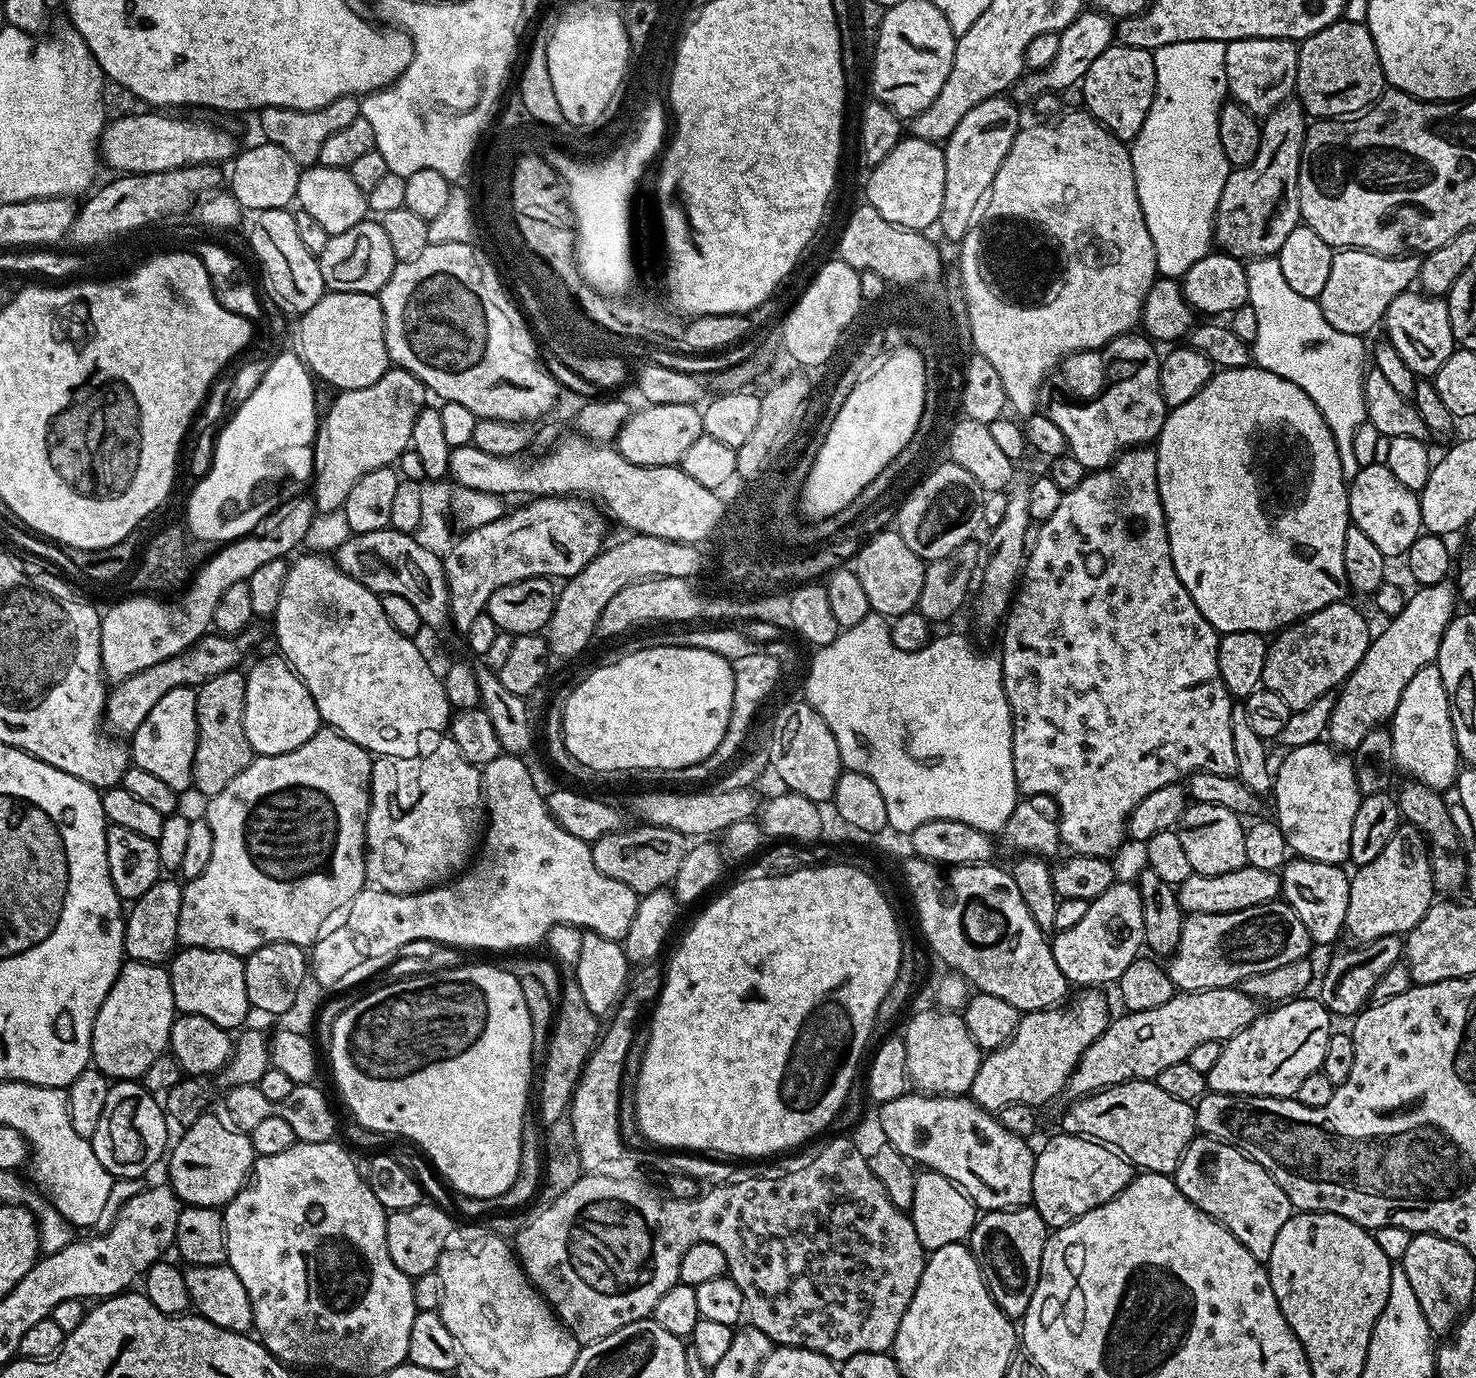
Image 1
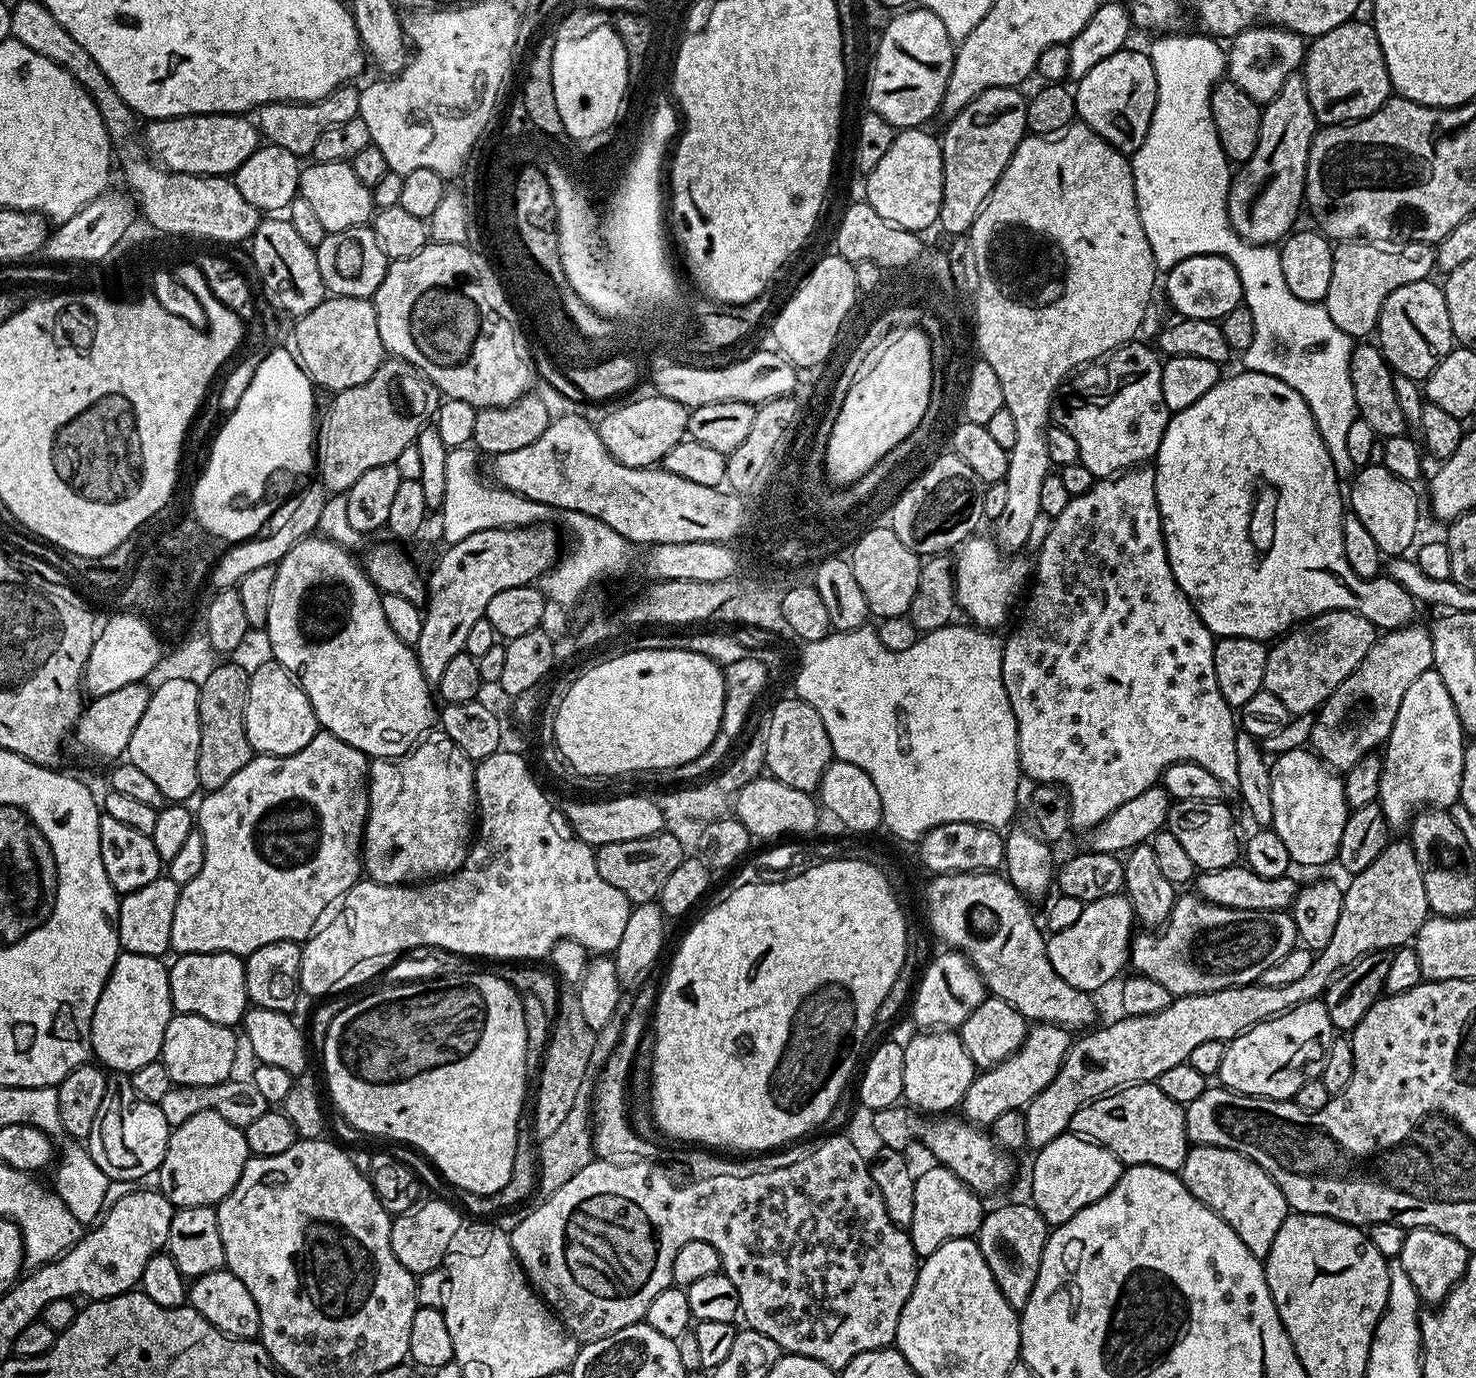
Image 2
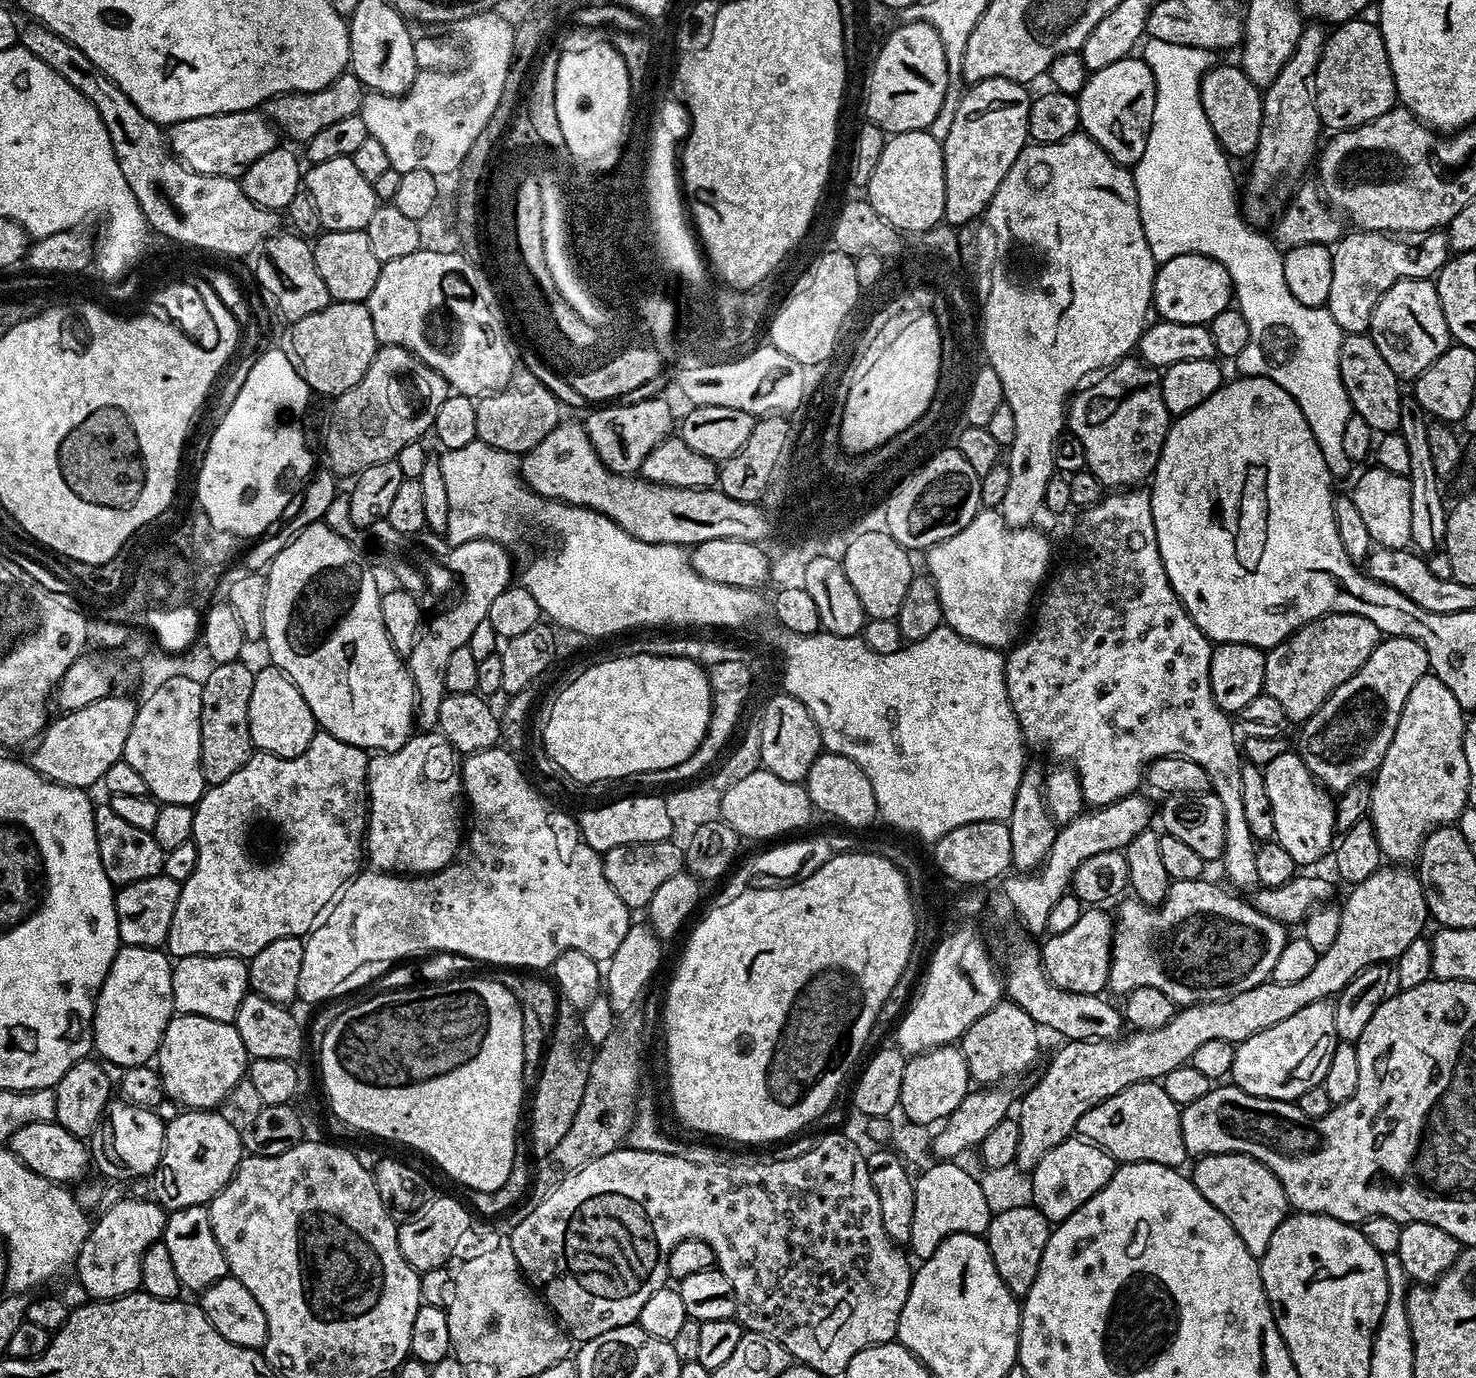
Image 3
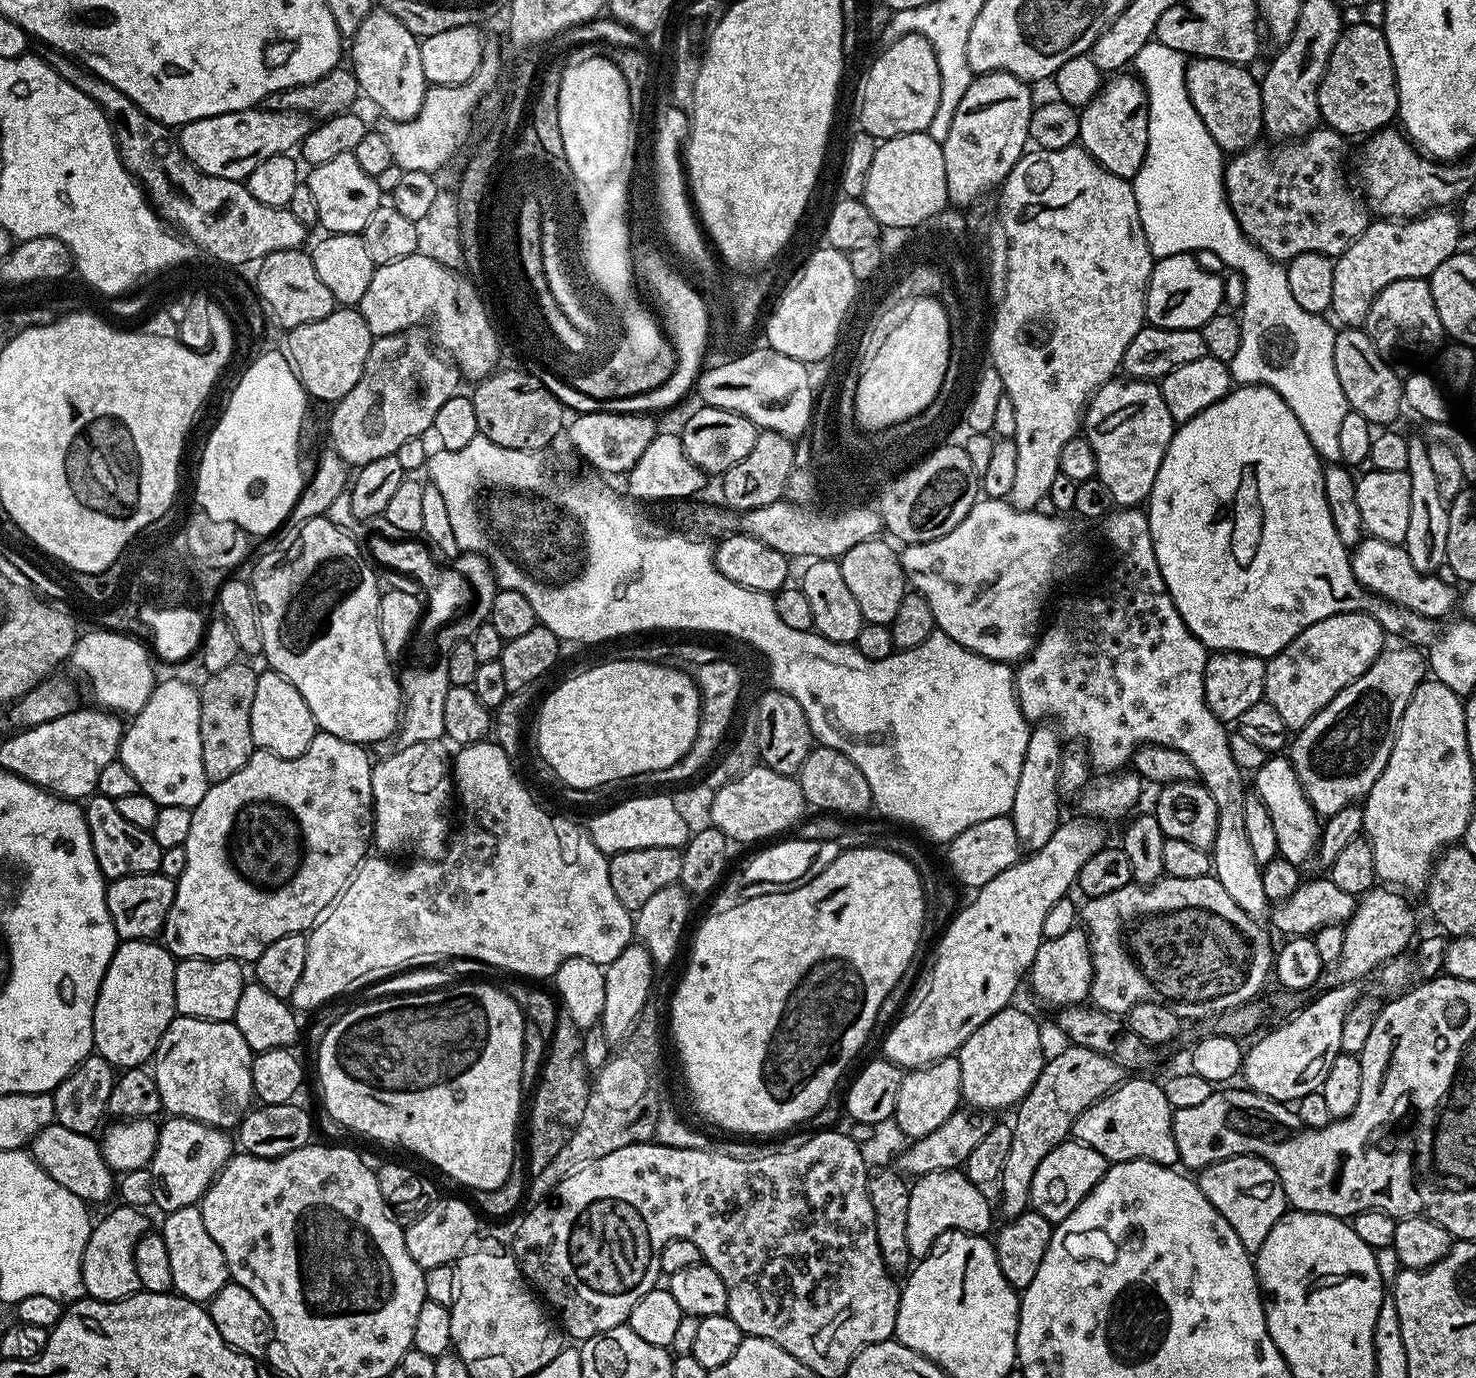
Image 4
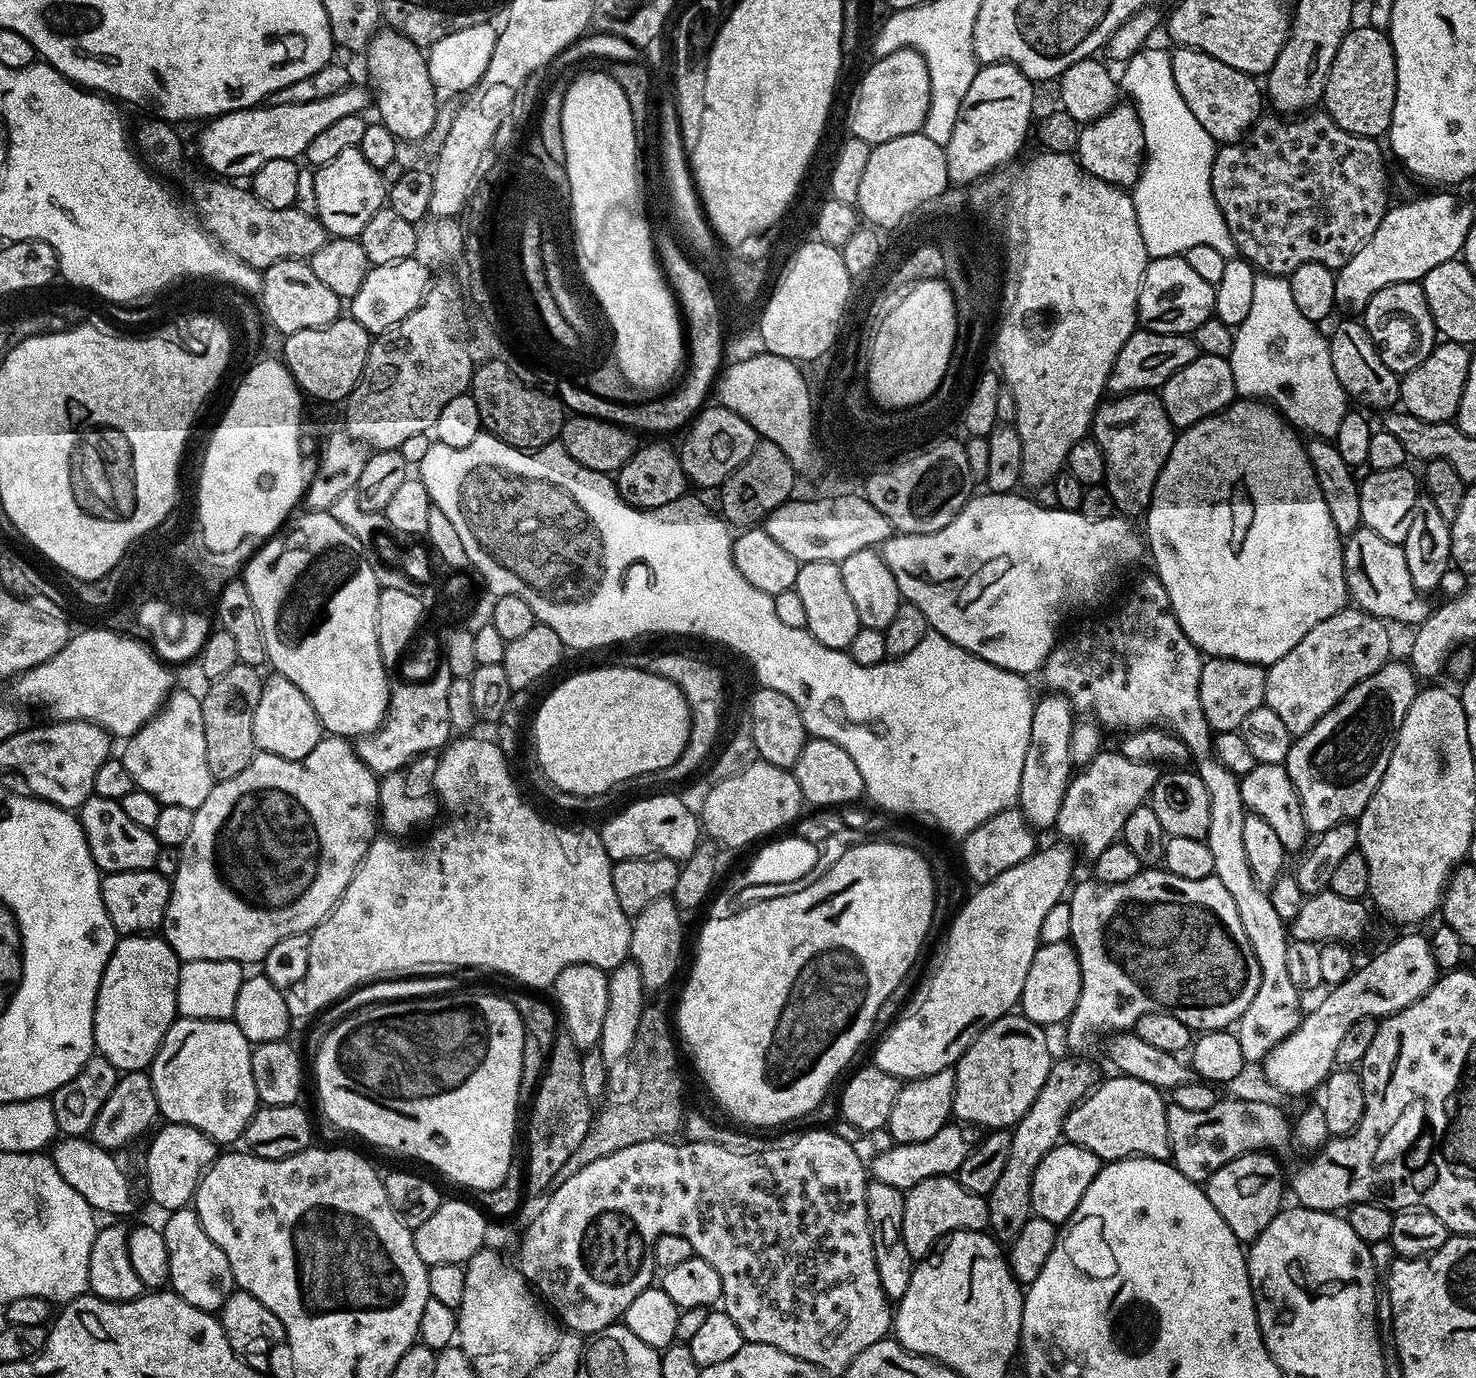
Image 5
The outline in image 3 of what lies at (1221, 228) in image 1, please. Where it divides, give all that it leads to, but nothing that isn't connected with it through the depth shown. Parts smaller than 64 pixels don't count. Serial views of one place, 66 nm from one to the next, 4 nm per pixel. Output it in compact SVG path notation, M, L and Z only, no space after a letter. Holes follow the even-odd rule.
M1305 23L1294 54L1290 54L1282 70L1278 70L1274 82L1263 89L1262 134L1250 157L1252 169L1248 172L1248 181L1242 184L1242 215L1253 226L1268 226L1275 221L1297 187L1299 176L1317 155L1322 125L1312 97L1312 83L1325 39L1325 29L1319 23Z

